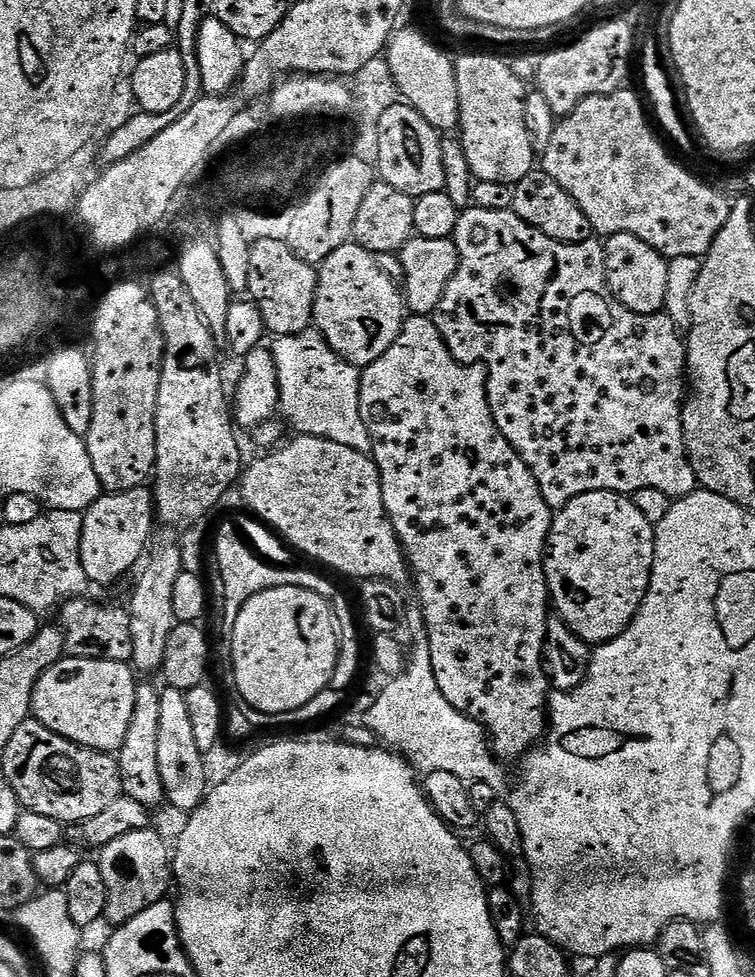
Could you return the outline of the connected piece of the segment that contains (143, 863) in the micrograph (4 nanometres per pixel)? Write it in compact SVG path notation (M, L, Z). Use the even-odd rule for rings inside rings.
M151 827L143 828L142 830L134 830L134 834L125 834L124 837L118 838L114 842L110 842L110 846L99 849L98 852L98 863L102 870L102 878L106 882L106 894L108 895L108 910L106 913L107 919L113 920L113 925L119 926L127 923L128 920L134 918L136 914L142 914L142 910L146 910L146 906L154 906L154 902L165 899L169 895L168 884L170 888L170 881L173 879L174 873L170 867L170 844L167 844L158 833L152 832Z

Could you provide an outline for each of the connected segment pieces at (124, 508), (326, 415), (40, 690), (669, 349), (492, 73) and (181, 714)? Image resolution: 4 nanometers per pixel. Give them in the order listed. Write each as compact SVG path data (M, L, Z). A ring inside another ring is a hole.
M151 487L102 494L83 514L80 553L89 585L112 584L145 559L156 520L156 497Z
M315 330L278 336L271 342L280 387L279 411L296 427L295 431L338 442L338 446L350 446L350 450L371 453L370 434L360 413L361 369L341 358Z
M68 656L41 674L32 695L31 715L50 730L54 730L54 734L70 742L99 752L116 754L119 753L122 742L126 738L126 730L130 730L130 714L134 714L134 694L137 683L137 677L128 664L119 664L113 660Z
M475 206L461 211L454 239L458 246L460 265L454 278L450 278L450 286L446 286L446 294L442 294L442 302L438 302L438 310L434 313L436 325L458 362L484 365L488 373L490 414L494 414L494 422L498 430L502 430L506 442L514 446L522 462L526 462L530 474L534 474L538 490L542 490L542 498L549 508L565 508L574 498L591 492L620 492L623 496L631 497L638 490L662 490L662 494L671 496L673 500L681 500L683 496L697 491L694 466L690 462L684 441L688 366L685 337L667 314L634 314L634 310L626 310L626 306L622 306L622 302L614 298L606 282L603 243L593 238L581 244L563 244L554 238L546 238L542 230L534 230L534 226L522 222L522 218L518 218L518 214L511 210L482 210Z
M464 56L455 61L460 103L458 139L464 146L469 169L476 180L515 185L533 171L532 136L528 133L528 116L524 113L524 84L508 64L496 56Z
M165 687L160 693L160 725L158 726L158 771L162 774L165 801L173 804L183 814L191 814L204 803L210 791L208 784L208 768L204 765L206 753L198 750L198 742L194 739L194 729L190 723L190 713L186 707L184 692L177 688Z

